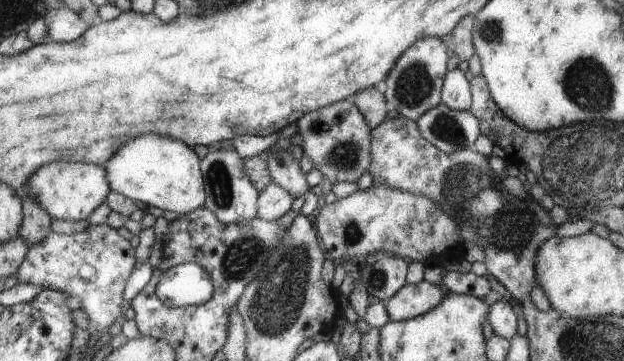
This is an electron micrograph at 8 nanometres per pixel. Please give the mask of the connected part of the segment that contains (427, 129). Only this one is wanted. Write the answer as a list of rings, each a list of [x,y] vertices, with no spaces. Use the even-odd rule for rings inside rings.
[[[442,104],[423,113],[416,125],[421,136],[444,153],[472,148],[482,135],[475,115],[469,111],[451,110]]]

